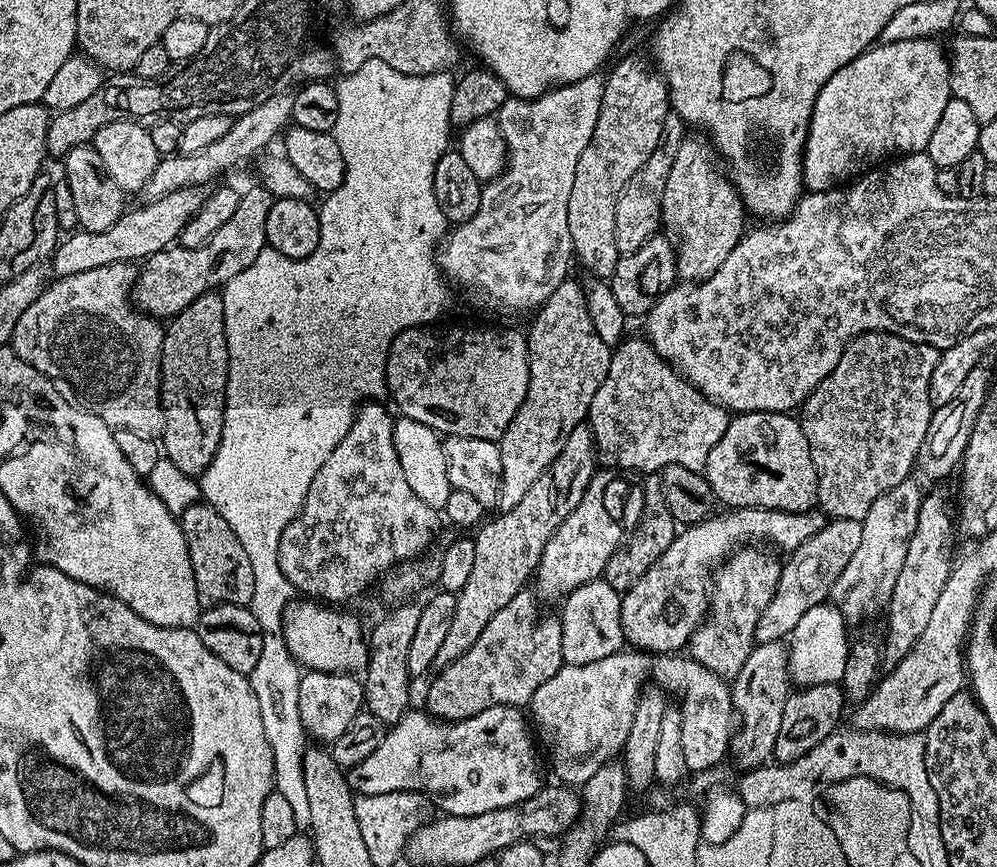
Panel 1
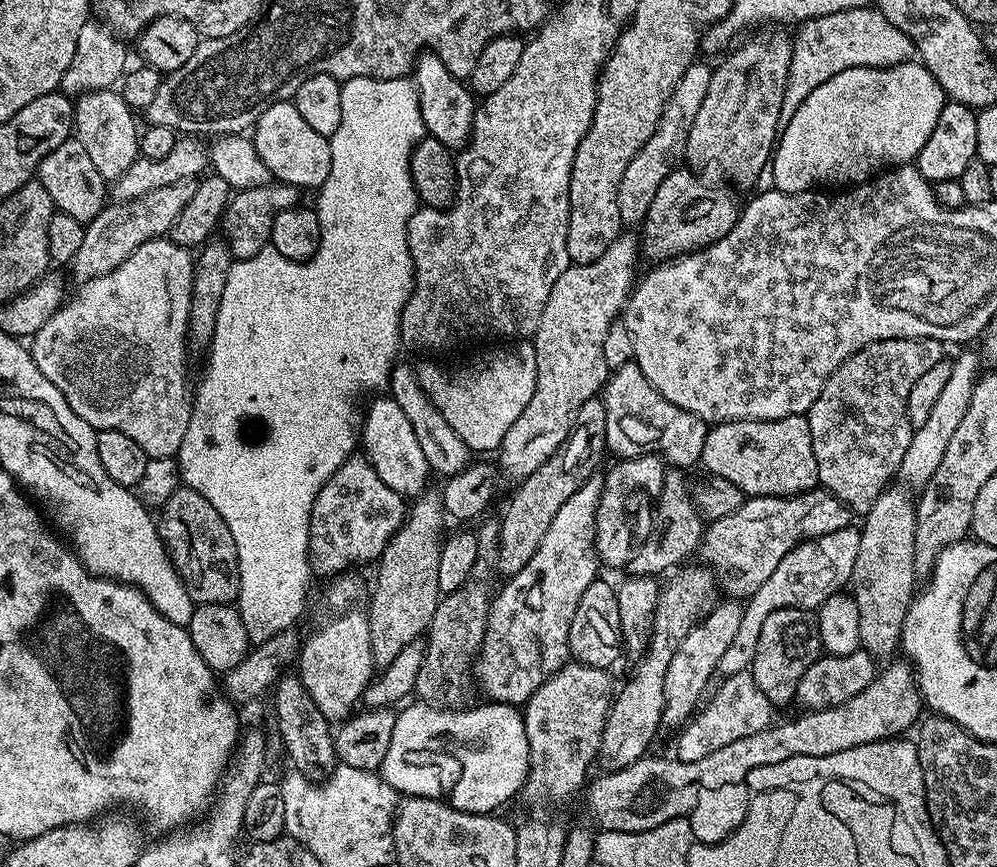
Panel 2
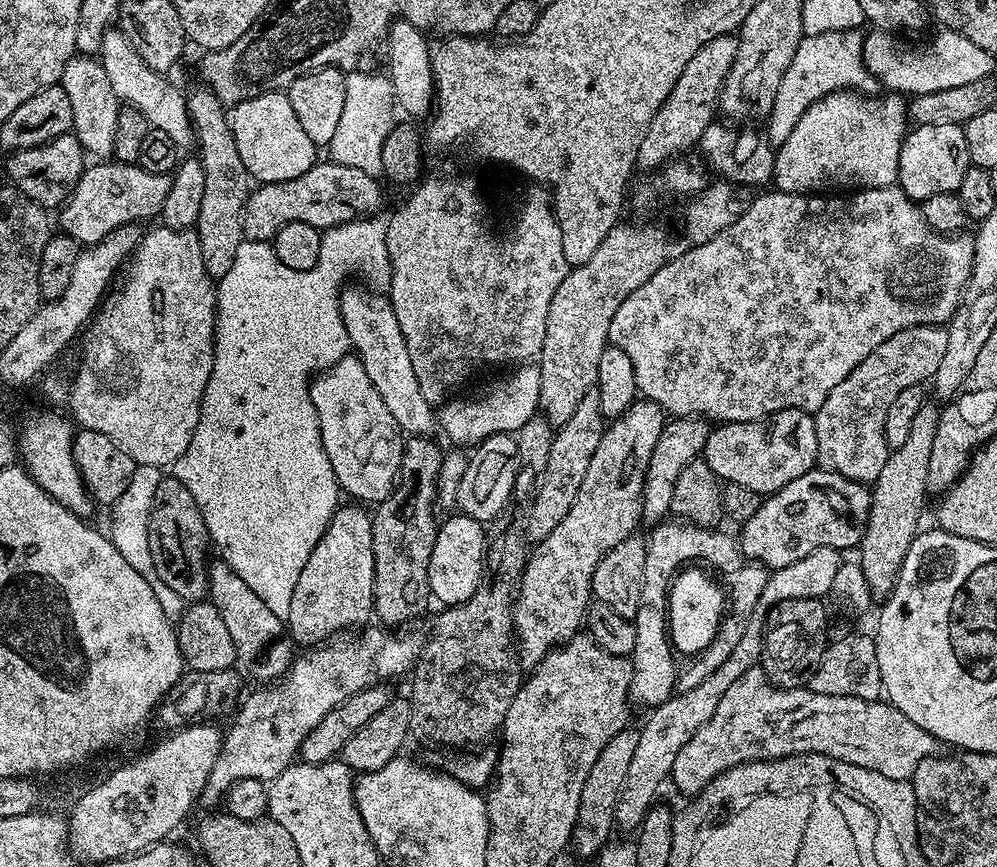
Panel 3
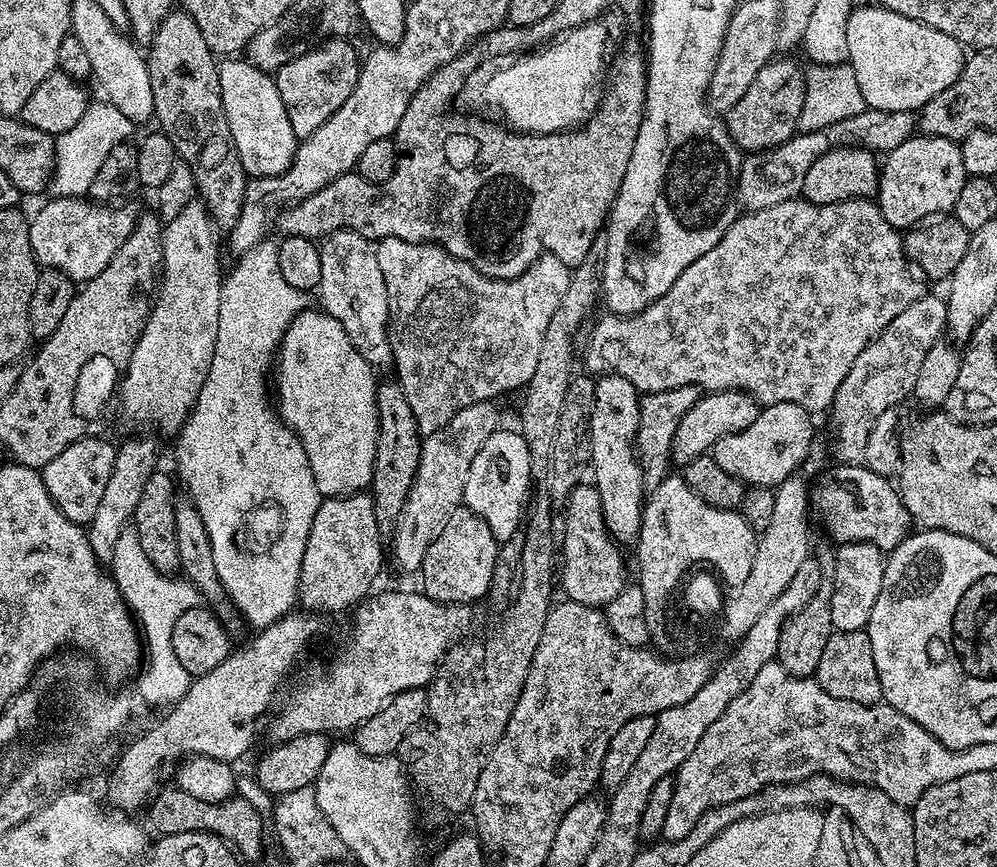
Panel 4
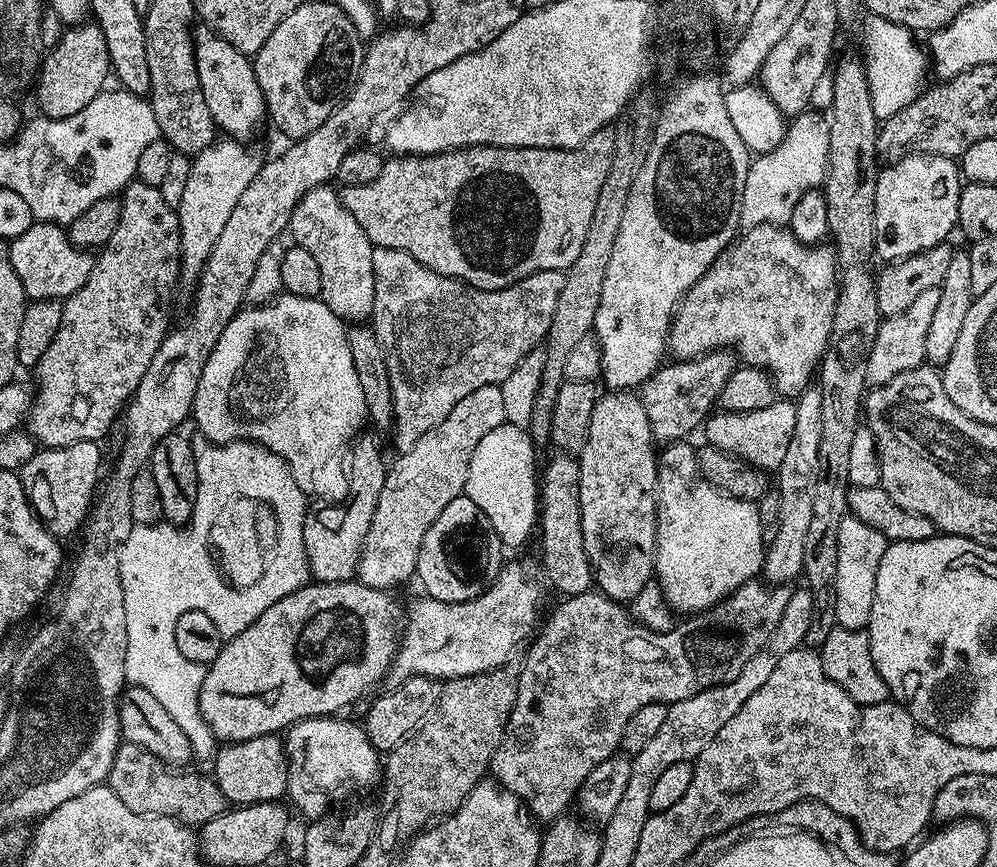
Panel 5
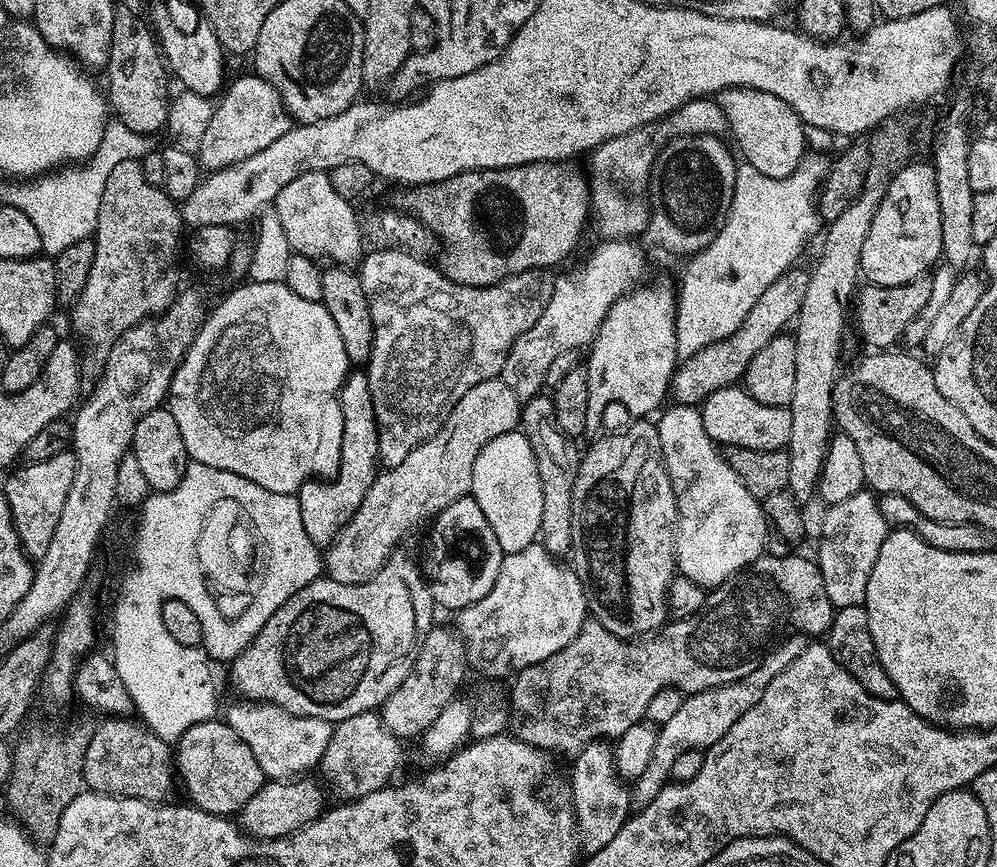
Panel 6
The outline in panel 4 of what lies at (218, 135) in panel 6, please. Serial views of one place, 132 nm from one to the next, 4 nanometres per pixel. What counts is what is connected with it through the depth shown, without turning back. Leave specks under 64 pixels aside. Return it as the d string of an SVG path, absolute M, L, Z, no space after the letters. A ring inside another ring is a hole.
M199 199L190 202L190 206L186 206L186 210L182 210L182 214L178 214L178 218L167 221L164 224L164 237L162 238L162 275L158 280L158 291L155 293L152 301L152 308L148 312L148 317L144 323L144 328L140 332L140 337L136 343L136 348L132 352L132 357L128 359L126 365L126 375L121 379L118 385L118 400L124 403L124 416L132 424L141 424L141 429L152 430L148 428L157 428L164 436L169 438L175 437L179 433L180 427L192 413L192 408L198 402L198 394L202 394L202 382L206 382L206 374L210 374L210 362L214 362L214 342L218 342L218 306L222 298L222 268L220 272L220 248L216 245L216 235L218 229L212 223L212 216L205 210L203 203Z

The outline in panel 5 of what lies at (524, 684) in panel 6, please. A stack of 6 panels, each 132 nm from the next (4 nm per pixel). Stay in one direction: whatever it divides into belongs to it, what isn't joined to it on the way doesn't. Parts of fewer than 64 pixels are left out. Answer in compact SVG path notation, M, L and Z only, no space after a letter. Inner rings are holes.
M759 579L750 580L738 590L734 590L728 596L723 597L711 608L685 619L688 620L685 624L677 623L665 632L646 630L646 626L636 623L625 609L623 612L620 609L623 607L617 601L612 600L599 590L589 590L577 596L561 599L559 601L561 604L553 610L548 621L546 621L547 618L543 621L538 635L527 645L527 648L529 647L528 657L525 658L524 665L519 665L520 677L518 678L518 694L514 702L514 710L506 722L502 742L495 754L492 755L491 775L496 783L514 793L527 806L529 812L537 821L551 822L557 820L559 816L565 815L571 809L568 807L573 807L582 782L586 782L586 774L590 774L590 770L594 770L594 766L598 766L598 762L606 762L606 758L617 755L622 742L622 730L626 730L626 722L630 722L630 718L636 711L642 710L642 706L676 704L678 701L690 698L702 690L713 688L719 684L728 684L734 678L738 678L738 674L742 674L742 666L746 666L746 662L750 662L750 658L754 658L754 654L761 652L766 646L770 634L774 634L774 626L778 626L778 622L782 618L782 610L786 610L789 595L790 592L787 587L761 582Z

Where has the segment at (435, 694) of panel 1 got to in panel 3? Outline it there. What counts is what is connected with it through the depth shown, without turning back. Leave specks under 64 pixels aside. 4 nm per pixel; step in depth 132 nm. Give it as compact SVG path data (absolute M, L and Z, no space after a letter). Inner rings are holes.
M638 398L621 416L605 427L594 458L586 466L586 475L574 506L566 518L550 530L545 540L531 549L516 601L512 604L512 627L518 645L518 659L524 670L537 668L548 652L565 644L581 631L592 595L592 575L602 558L618 542L641 527L644 515L644 479L648 476L650 454L666 423L666 413L659 404Z

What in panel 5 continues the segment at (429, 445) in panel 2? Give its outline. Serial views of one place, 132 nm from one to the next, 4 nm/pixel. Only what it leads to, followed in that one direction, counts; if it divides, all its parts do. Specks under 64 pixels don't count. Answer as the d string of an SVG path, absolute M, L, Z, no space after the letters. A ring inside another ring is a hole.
M332 186L310 190L294 206L287 231L292 232L295 247L310 250L322 273L319 299L332 313L345 322L364 322L374 310L374 245L366 238L366 230L354 222L354 214L346 210L340 192Z

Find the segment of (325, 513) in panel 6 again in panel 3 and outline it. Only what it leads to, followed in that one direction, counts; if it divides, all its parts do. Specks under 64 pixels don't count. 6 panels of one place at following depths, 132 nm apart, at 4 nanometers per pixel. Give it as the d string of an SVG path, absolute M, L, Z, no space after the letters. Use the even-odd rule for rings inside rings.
M337 507L330 518L328 529L322 534L318 546L314 546L310 558L306 558L306 566L302 566L302 574L294 586L286 627L297 645L304 644L300 646L322 644L337 634L367 625L374 616L372 517L360 509L363 507L344 507Z

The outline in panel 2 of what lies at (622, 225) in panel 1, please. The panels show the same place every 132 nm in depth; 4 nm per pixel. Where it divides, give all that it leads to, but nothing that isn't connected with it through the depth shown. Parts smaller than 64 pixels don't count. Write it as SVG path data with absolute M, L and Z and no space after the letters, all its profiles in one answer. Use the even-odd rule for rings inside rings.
M694 62L682 74L678 86L674 86L674 94L666 102L662 110L662 118L658 118L658 126L654 134L630 158L630 166L626 166L626 174L622 174L622 182L618 182L618 214L621 225L639 225L648 216L650 202L654 202L654 194L658 194L658 186L684 160L686 142L690 138L690 126L694 126L694 114L702 107L702 101L706 98L706 90L710 90L710 78L712 68L709 65Z

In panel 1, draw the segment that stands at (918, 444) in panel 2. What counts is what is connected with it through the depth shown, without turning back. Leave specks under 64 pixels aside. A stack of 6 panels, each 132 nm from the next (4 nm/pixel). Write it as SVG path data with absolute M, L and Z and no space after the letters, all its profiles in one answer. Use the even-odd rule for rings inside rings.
M909 478L898 486L894 486L894 490L886 490L886 494L882 494L882 498L878 498L878 502L870 506L866 518L860 521L862 542L858 545L858 550L854 550L854 558L846 562L846 570L838 574L830 593L831 603L840 609L840 613L844 615L849 625L855 626L859 620L874 615L879 608L881 611L887 605L890 594L894 590L894 582L898 582L902 562L906 559L906 546L910 546L910 534L914 534L914 526L918 526L918 510L922 499L919 486L921 487L915 479Z

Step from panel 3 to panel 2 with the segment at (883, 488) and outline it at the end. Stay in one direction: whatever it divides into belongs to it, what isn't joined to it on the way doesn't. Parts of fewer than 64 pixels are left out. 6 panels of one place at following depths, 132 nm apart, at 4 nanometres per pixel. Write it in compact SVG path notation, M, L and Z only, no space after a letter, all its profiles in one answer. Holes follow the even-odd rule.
M889 486L865 513L861 525L857 561L850 578L850 594L858 607L858 636L861 649L874 658L888 656L900 645L905 616L917 583L913 570L916 507L913 495L902 486Z

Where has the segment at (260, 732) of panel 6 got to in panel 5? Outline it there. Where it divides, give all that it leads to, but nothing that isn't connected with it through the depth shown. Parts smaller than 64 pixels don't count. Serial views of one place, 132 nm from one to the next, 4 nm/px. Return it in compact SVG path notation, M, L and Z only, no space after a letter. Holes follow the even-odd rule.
M309 716L287 729L282 744L288 765L286 796L307 818L319 817L328 800L342 795L347 788L364 788L381 779L382 756L373 748L363 723L340 719L344 718Z

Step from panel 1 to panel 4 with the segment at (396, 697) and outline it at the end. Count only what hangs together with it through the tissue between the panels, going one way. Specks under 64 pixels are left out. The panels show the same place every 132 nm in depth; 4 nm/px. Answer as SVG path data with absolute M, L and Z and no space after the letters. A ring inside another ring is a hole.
M395 378L381 379L376 385L376 405L378 406L378 446L374 454L374 474L370 485L370 495L374 502L374 514L381 533L391 533L397 518L402 514L402 506L409 493L414 474L420 461L422 437L414 410L402 394L400 381Z

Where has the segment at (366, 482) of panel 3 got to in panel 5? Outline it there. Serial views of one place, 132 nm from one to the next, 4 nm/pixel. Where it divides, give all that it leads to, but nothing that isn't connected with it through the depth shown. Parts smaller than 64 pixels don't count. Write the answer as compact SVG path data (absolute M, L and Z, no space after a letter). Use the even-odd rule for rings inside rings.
M281 294L267 304L241 308L236 317L228 323L226 330L222 330L222 338L218 338L210 358L206 358L206 366L202 366L202 378L198 378L198 390L194 390L190 420L191 423L196 423L196 428L200 431L197 433L211 444L219 446L235 440L248 440L251 444L261 444L263 448L278 454L288 463L290 474L294 474L294 482L298 482L305 497L317 496L320 499L317 501L320 502L344 500L348 496L348 462L352 455L352 446L357 436L361 435L363 428L360 427L368 420L366 397L362 395L362 382L358 382L358 374L354 371L354 358L350 358L350 342L345 321L337 318L319 298L311 300Z

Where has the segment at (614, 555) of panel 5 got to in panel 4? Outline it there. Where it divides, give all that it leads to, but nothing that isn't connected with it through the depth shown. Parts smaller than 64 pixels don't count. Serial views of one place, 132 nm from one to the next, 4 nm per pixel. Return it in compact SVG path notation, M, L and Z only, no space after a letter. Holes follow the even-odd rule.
M604 374L596 380L594 410L590 414L590 476L602 506L604 527L620 546L631 545L640 532L640 515L644 513L646 499L640 461L636 454L640 398L641 393L625 376Z

